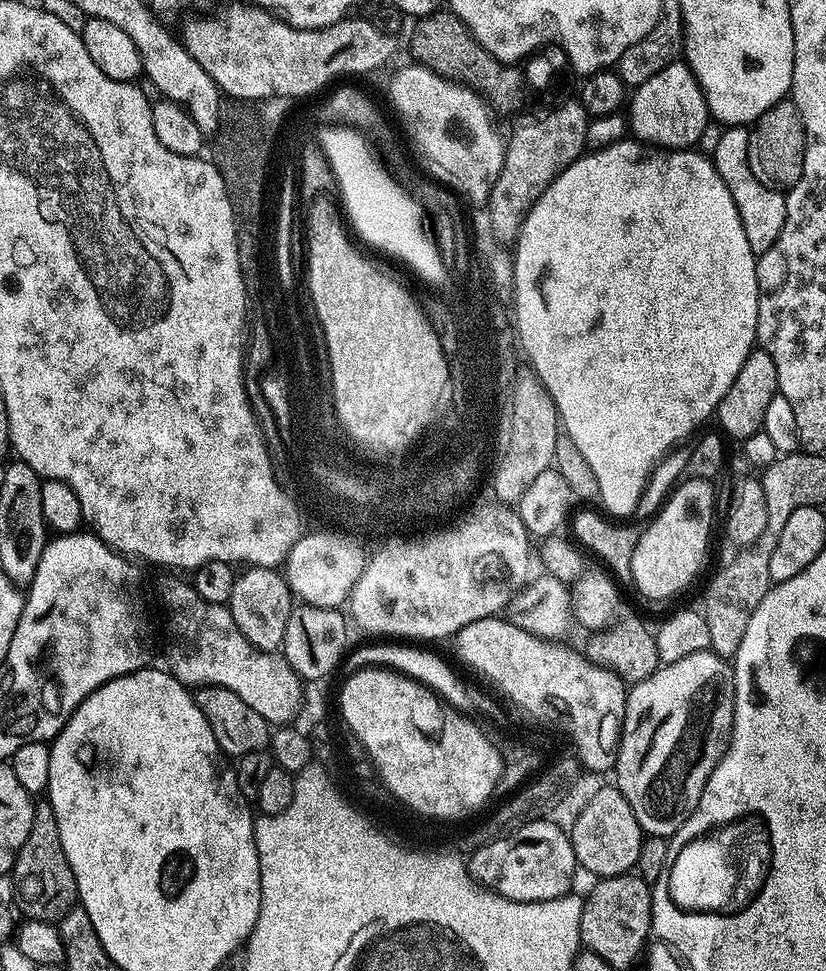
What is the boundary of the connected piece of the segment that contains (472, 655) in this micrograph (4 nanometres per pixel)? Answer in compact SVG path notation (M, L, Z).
M499 615L487 616L478 622L470 622L470 626L466 626L460 632L456 633L454 637L456 643L456 652L473 668L476 672L481 672L502 695L505 696L508 702L518 702L524 704L525 708L531 708L532 712L540 713L540 716L546 717L546 722L549 726L556 726L556 724L568 724L568 728L572 731L572 740L576 743L574 749L575 755L578 757L581 765L585 769L588 768L592 772L608 772L611 773L616 767L616 754L615 751L620 743L620 729L624 727L624 702L626 699L626 685L624 681L619 678L610 670L606 670L602 666L598 666L594 662L587 660L579 651L576 652L572 648L567 648L564 642L557 642L555 640L545 640L543 636L535 636L526 630L522 630L518 626L514 626L506 618L501 618Z

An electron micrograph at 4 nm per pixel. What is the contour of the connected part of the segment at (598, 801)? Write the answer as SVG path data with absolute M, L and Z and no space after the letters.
M600 788L584 804L570 827L576 863L581 869L593 872L593 877L622 876L631 873L638 862L638 850L646 835L640 827L630 802L620 793L619 788Z

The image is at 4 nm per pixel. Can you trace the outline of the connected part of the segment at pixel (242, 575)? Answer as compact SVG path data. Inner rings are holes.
M245 567L236 577L234 594L230 594L226 606L231 610L238 630L255 648L263 652L276 652L283 645L294 597L287 579L276 568Z

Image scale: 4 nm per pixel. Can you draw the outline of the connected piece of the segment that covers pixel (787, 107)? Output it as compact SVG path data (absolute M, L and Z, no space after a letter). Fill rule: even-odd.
M791 98L782 99L770 106L766 114L757 118L748 137L750 170L754 170L754 178L758 178L762 186L770 186L775 192L787 193L788 189L796 185L798 178L802 178L804 165L804 127Z

